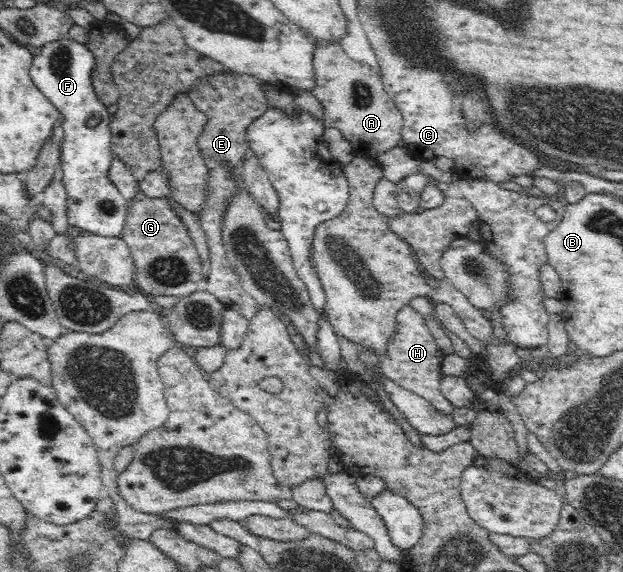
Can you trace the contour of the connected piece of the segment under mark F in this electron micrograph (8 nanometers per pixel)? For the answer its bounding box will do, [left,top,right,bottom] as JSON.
[30,36,128,238]

